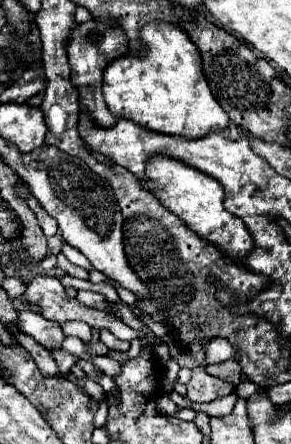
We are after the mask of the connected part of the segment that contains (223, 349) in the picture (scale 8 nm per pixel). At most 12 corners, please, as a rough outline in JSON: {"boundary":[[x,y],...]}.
{"boundary":[[227,340],[207,342],[209,364],[235,358],[235,348]]}

